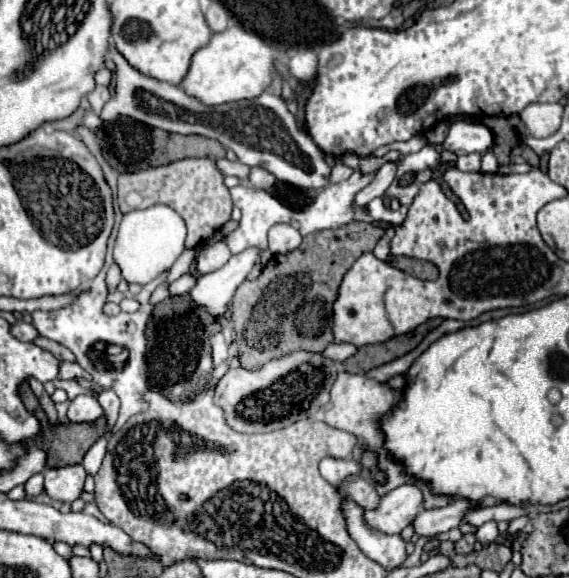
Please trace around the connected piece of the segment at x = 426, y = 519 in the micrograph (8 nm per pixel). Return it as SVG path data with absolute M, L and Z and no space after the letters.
M456 498L452 504L444 506L444 508L432 508L432 510L422 510L416 520L414 520L414 528L418 536L438 536L442 532L448 532L456 526L460 526L460 522L464 520L466 512L472 508L472 502L466 498Z

